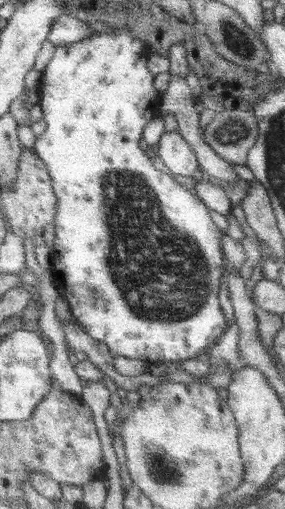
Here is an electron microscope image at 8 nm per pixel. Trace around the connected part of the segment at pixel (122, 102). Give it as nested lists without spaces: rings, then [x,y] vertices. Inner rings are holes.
[[[113,27],[113,32],[107,32],[104,34],[100,34],[95,32],[92,36],[85,38],[83,41],[78,41],[77,43],[72,43],[65,46],[58,46],[55,57],[53,61],[49,63],[45,73],[42,77],[42,85],[39,87],[41,101],[39,103],[42,104],[42,109],[44,111],[44,119],[47,120],[48,128],[47,131],[38,138],[36,142],[36,151],[37,154],[41,155],[41,158],[45,159],[45,162],[49,165],[49,170],[53,175],[53,180],[56,183],[57,195],[61,198],[60,212],[57,215],[56,221],[56,239],[54,249],[55,252],[52,255],[54,261],[54,284],[56,288],[60,292],[60,296],[63,296],[70,304],[76,317],[76,321],[84,326],[84,328],[93,336],[95,339],[99,339],[99,341],[105,342],[109,347],[115,357],[130,357],[131,359],[145,360],[150,363],[163,363],[167,361],[185,361],[188,359],[193,359],[199,357],[199,355],[203,355],[210,349],[210,347],[214,347],[215,343],[218,343],[219,339],[225,335],[227,328],[230,326],[230,321],[227,321],[227,317],[225,317],[225,311],[223,311],[223,307],[221,307],[222,301],[220,300],[220,294],[222,288],[224,287],[224,268],[226,267],[226,259],[225,259],[225,251],[224,251],[224,242],[222,239],[224,238],[224,233],[219,228],[219,225],[213,221],[213,217],[211,217],[211,211],[209,211],[209,207],[203,202],[201,196],[195,193],[191,193],[187,187],[183,187],[173,175],[169,175],[169,173],[164,173],[163,171],[159,171],[155,165],[153,165],[153,161],[151,161],[151,155],[147,155],[149,151],[145,151],[143,147],[141,147],[141,141],[143,141],[143,135],[145,135],[145,129],[147,129],[147,125],[155,119],[158,115],[157,111],[162,109],[163,105],[163,94],[160,89],[157,89],[156,86],[156,76],[153,75],[151,69],[147,67],[147,63],[149,63],[149,56],[151,49],[150,47],[139,37],[136,36],[130,29],[121,28],[121,27]]]

